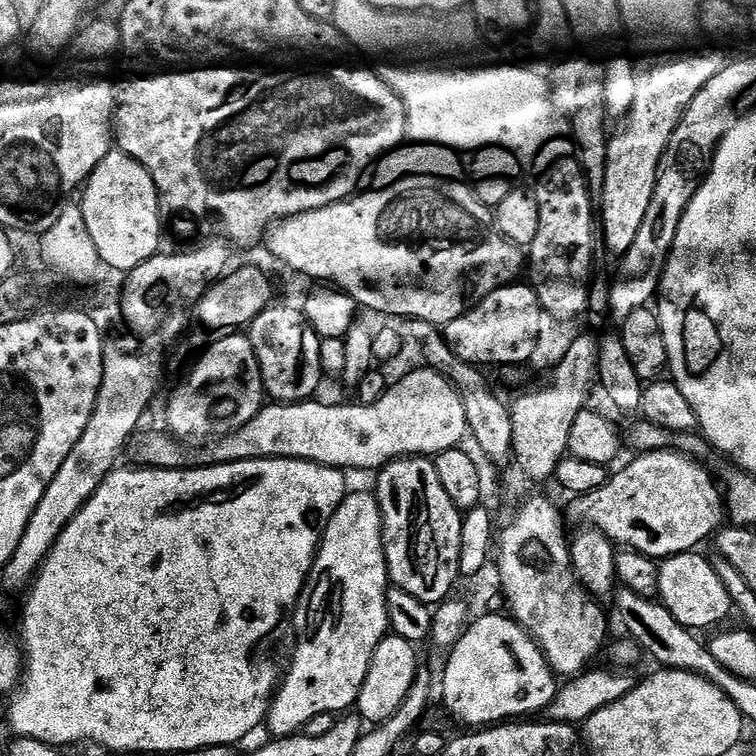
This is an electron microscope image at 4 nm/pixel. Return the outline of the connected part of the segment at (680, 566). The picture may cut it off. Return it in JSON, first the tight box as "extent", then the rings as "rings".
{"extent":[658,551,734,630],"rings":[[[695,551],[679,552],[676,556],[669,556],[659,565],[658,596],[663,606],[681,625],[689,630],[696,628],[712,628],[720,624],[731,612],[734,612],[734,601],[726,590],[722,578],[712,568],[709,557],[696,556]]]}

